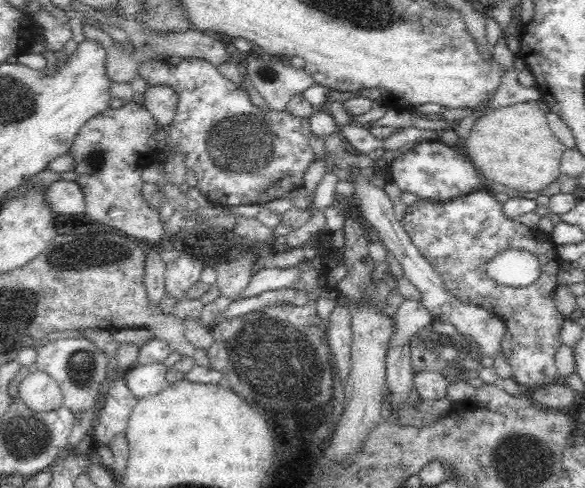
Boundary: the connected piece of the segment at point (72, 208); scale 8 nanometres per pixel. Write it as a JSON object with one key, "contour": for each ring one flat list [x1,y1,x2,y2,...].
{"contour":[[57,178,57,181,47,186,45,195,52,208,50,211,53,211,57,216,60,214,74,216,86,212,83,190,76,181]]}

